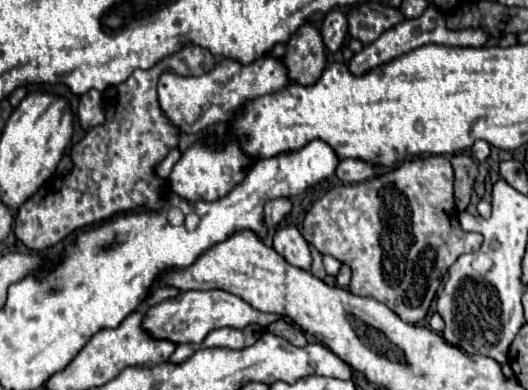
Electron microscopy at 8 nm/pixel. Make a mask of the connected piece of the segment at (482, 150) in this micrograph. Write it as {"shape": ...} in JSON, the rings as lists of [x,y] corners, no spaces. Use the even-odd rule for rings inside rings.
{"shape":[[[476,141],[476,143],[472,145],[472,155],[474,155],[474,159],[478,159],[478,161],[486,161],[486,159],[490,157],[490,145],[488,145],[486,141]]]}

